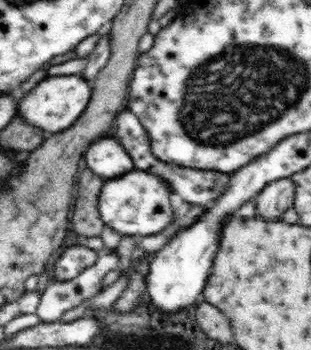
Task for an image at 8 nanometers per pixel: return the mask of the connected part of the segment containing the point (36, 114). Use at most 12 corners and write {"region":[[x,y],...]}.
{"region":[[82,75],[46,76],[18,103],[32,126],[53,134],[84,113]]}

